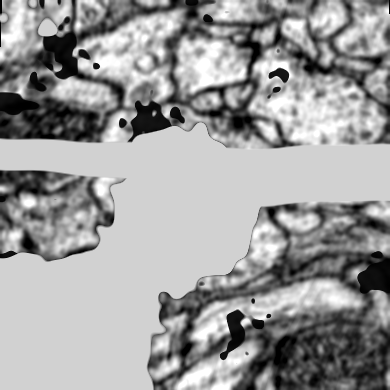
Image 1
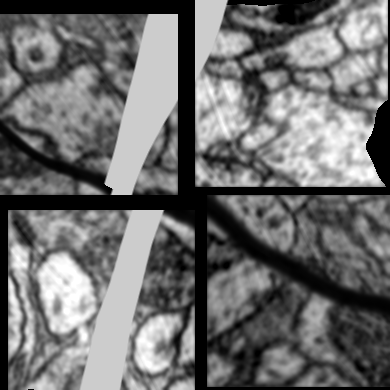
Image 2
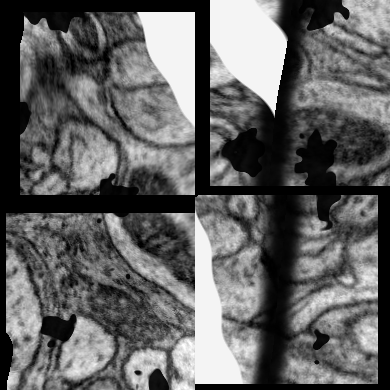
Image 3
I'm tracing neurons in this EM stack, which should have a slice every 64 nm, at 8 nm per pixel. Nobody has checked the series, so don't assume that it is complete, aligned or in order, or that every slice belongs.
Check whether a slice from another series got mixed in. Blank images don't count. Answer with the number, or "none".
none

